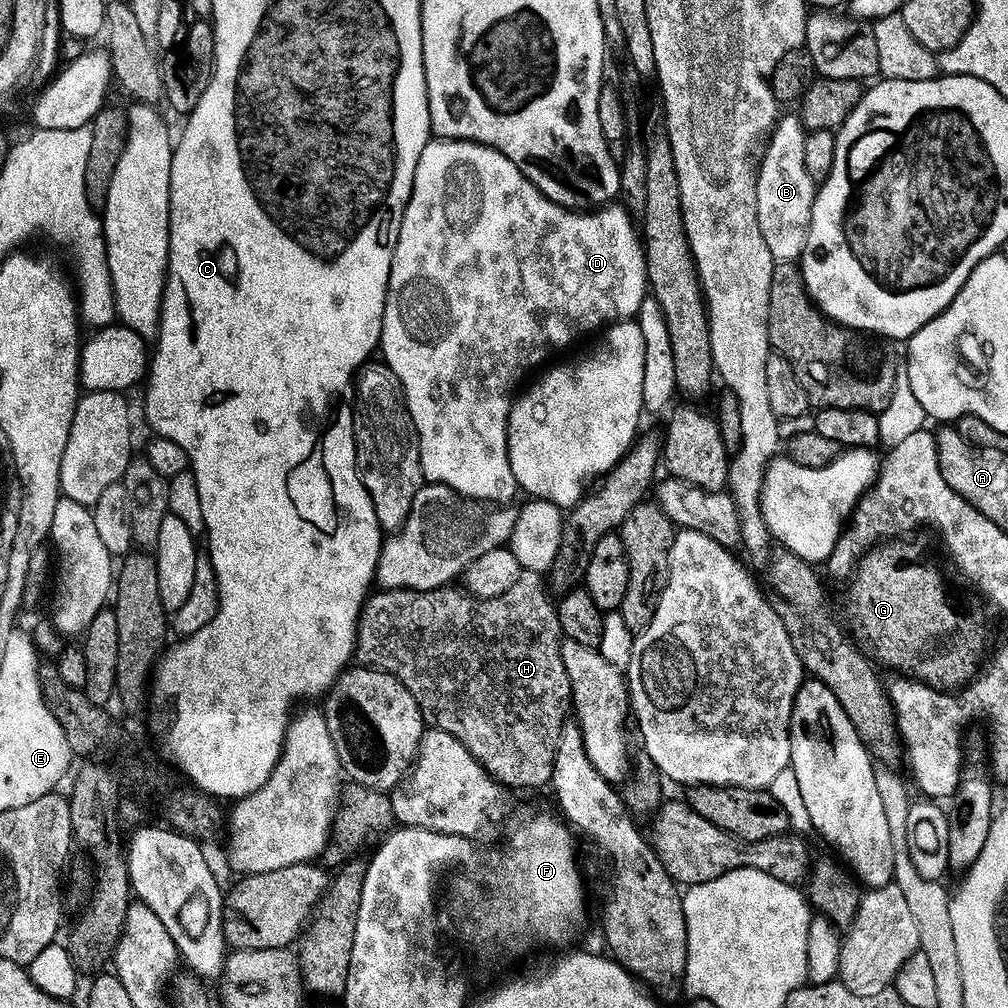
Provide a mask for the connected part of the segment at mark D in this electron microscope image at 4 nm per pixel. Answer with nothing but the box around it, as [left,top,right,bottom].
[378,139,647,506]

